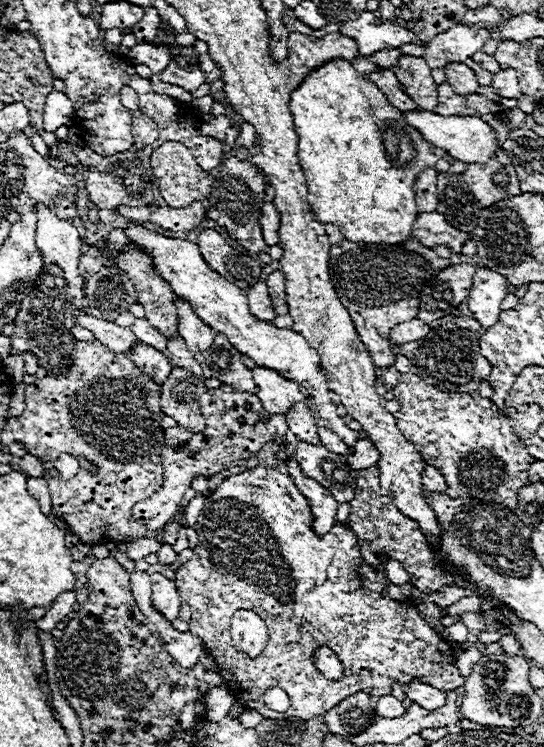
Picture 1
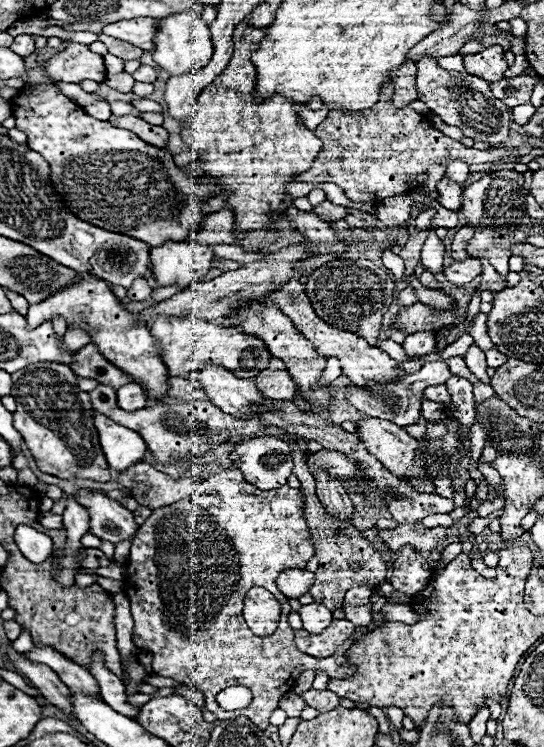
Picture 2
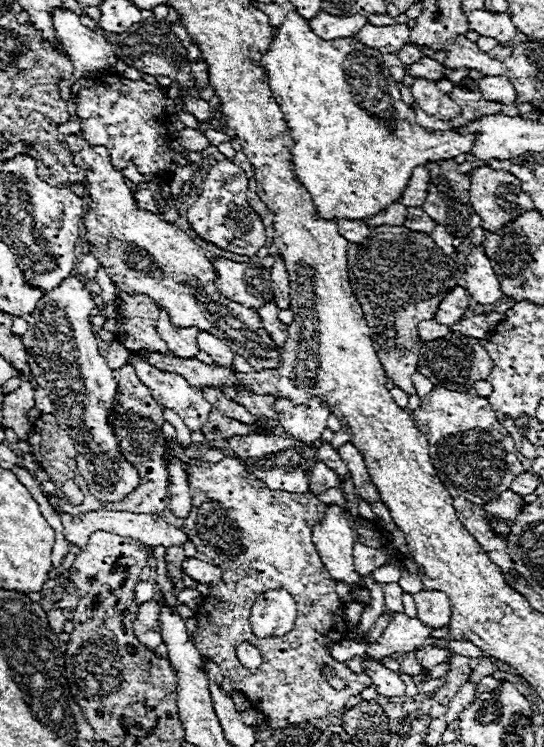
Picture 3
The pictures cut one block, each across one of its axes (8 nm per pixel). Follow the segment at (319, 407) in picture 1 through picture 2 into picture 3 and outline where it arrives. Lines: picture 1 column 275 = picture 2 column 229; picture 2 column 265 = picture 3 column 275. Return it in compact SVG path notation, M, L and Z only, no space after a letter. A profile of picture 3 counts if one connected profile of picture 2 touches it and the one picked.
M72 134L64 140L72 150L74 164L86 172L86 180L90 182L90 204L84 216L88 242L112 282L124 292L150 296L156 306L168 310L176 326L196 326L224 342L230 340L234 354L244 356L256 372L278 368L282 350L268 336L254 308L246 308L220 294L214 284L212 262L204 256L204 250L176 224L164 222L158 214L136 206L126 178L110 164L104 146L90 146L82 134Z

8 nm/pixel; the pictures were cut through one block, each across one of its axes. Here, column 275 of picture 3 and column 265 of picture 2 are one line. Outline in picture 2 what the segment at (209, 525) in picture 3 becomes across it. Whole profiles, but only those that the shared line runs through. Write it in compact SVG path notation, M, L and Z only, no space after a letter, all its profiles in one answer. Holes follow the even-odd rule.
M238 468L220 470L200 482L192 496L152 510L152 516L138 528L128 560L128 582L124 584L124 594L130 600L134 618L132 640L140 650L152 654L152 668L156 674L200 688L206 696L206 710L218 720L246 716L264 730L270 724L270 712L276 710L280 698L296 686L296 678L304 670L322 670L336 680L346 680L356 670L346 652L342 656L344 662L338 664L338 656L318 660L294 648L294 634L286 620L292 608L278 590L276 578L282 570L304 568L312 556L314 544L304 518L304 494L300 488L282 486L276 490L260 490L246 482ZM254 586L266 588L282 604L278 630L266 638L254 636L242 618L244 596ZM228 686L250 688L252 702L242 710L222 710L216 702L216 694Z

